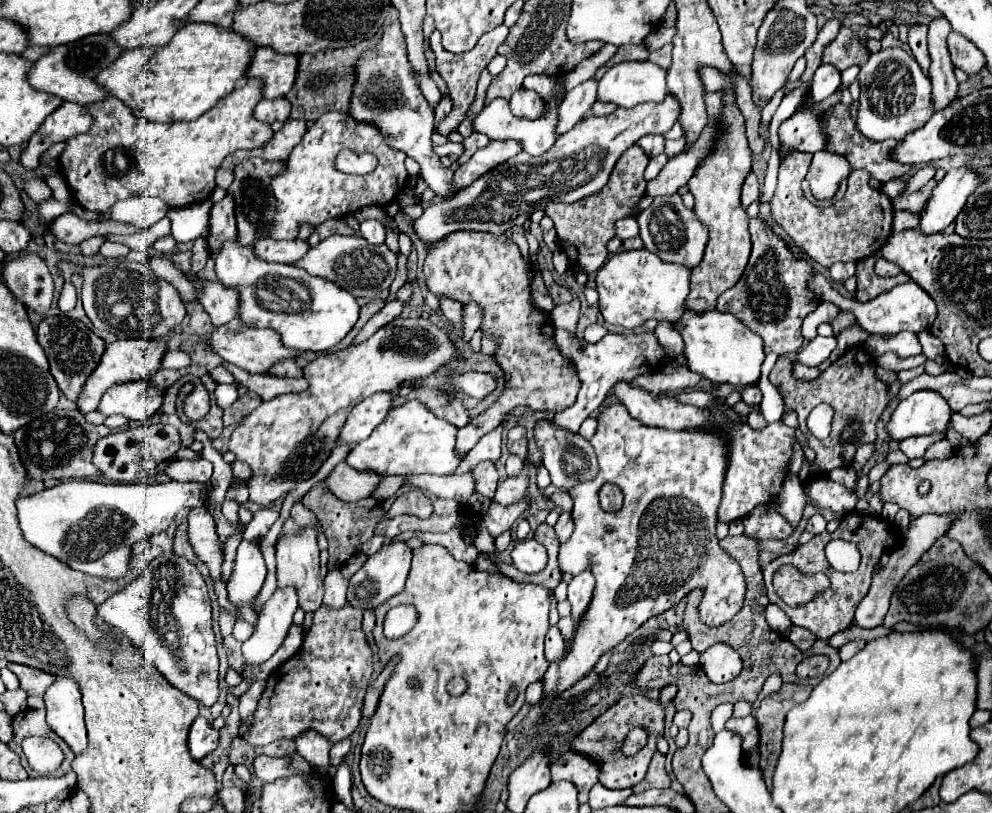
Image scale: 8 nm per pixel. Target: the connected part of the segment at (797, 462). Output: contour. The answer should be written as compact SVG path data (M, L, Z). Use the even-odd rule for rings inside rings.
M795 438L795 444L793 444L793 456L791 458L791 464L789 466L789 472L798 476L804 460L804 452Z

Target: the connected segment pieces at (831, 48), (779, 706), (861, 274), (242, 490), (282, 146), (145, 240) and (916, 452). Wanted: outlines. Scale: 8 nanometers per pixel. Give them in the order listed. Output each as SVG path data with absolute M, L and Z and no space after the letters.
M841 26L837 38L825 48L823 62L833 64L839 70L845 70L849 66L859 66L863 60L867 60L869 50L863 46L863 40L857 36L855 30Z
M785 684L781 692L777 692L773 696L767 696L761 702L761 706L755 714L757 728L759 728L759 734L761 734L761 742L759 742L761 762L759 762L759 768L763 772L767 788L771 788L773 770L777 766L777 758L779 758L779 752L781 752L785 716L795 702L807 700L811 690L813 690L813 686L803 688L803 686L797 686L797 684Z
M871 256L863 262L857 262L855 278L857 278L857 292L855 292L857 302L869 302L875 296L891 290L893 286L903 284L903 282L909 280L907 274L903 274L903 272L895 278L877 278L877 274L873 270L873 258Z
M241 482L241 484L235 484L235 486L231 486L229 488L229 492L227 492L227 496L225 496L225 500L233 500L233 502L237 502L237 504L243 504L243 502L247 502L249 500L249 492L247 492L247 486Z
M287 120L285 126L273 134L273 138L263 146L253 150L241 150L247 156L267 158L267 160L287 160L291 150L301 142L307 124L303 120Z
M167 218L159 220L157 224L153 224L151 228L147 230L141 230L141 232L135 232L135 234L119 235L119 234L107 234L107 240L111 242L121 242L121 244L127 244L131 250L137 250L137 252L147 252L155 240L159 240L161 236L165 236L169 232L171 224L167 224Z
M947 430L945 432L937 432L937 434L929 434L929 436L921 436L921 438L911 438L911 440L903 440L903 442L899 442L899 450L905 454L905 456L909 456L909 458L917 458L917 456L923 456L925 454L925 450L931 446L931 444L935 444L937 440L943 440L945 438L945 434L947 434Z

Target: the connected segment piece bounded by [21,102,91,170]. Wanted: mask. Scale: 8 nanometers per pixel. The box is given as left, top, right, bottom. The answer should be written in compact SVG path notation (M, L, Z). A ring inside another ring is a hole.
M63 102L33 132L25 152L21 156L21 164L31 170L37 168L37 160L47 148L51 148L55 142L63 142L63 140L69 140L71 136L87 132L89 126L91 126L91 116L87 116L87 112L83 112L83 106Z

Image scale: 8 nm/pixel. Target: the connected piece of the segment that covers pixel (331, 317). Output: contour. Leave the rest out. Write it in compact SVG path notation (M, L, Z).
M227 240L217 256L215 256L215 272L217 278L231 288L237 288L241 294L239 302L239 318L243 324L253 326L253 328L271 328L281 334L283 346L301 352L325 352L339 344L347 332L355 326L359 318L359 304L357 300L337 284L325 280L325 278L315 278L301 268L295 268L291 264L263 264L263 260L255 260L255 254L251 252L249 246L241 246L235 240Z

